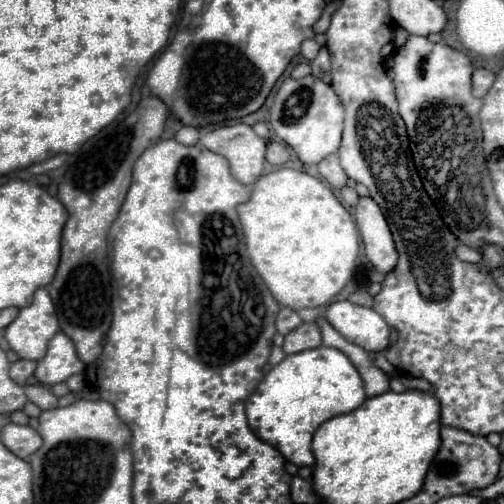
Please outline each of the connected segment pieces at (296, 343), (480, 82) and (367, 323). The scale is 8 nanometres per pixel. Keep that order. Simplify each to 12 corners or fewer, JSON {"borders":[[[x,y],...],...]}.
{"borders":[[[314,322],[302,324],[286,334],[286,354],[318,348],[320,328]],[[486,68],[472,74],[472,94],[484,98],[494,82],[494,74]],[[338,300],[326,320],[368,352],[390,344],[390,328],[372,308]]]}

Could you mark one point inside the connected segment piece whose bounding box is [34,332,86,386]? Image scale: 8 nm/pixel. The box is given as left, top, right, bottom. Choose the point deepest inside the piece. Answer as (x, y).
(60, 362)

